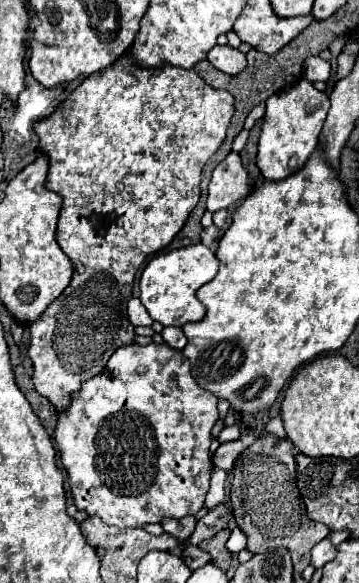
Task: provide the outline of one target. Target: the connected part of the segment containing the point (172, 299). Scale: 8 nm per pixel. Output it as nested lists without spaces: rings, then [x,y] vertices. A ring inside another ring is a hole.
[[[203,244],[185,246],[171,250],[167,254],[155,256],[141,274],[141,302],[151,314],[153,320],[161,322],[163,326],[183,326],[187,322],[197,322],[205,316],[205,306],[197,300],[195,292],[205,282],[213,280],[219,270],[217,256]]]

